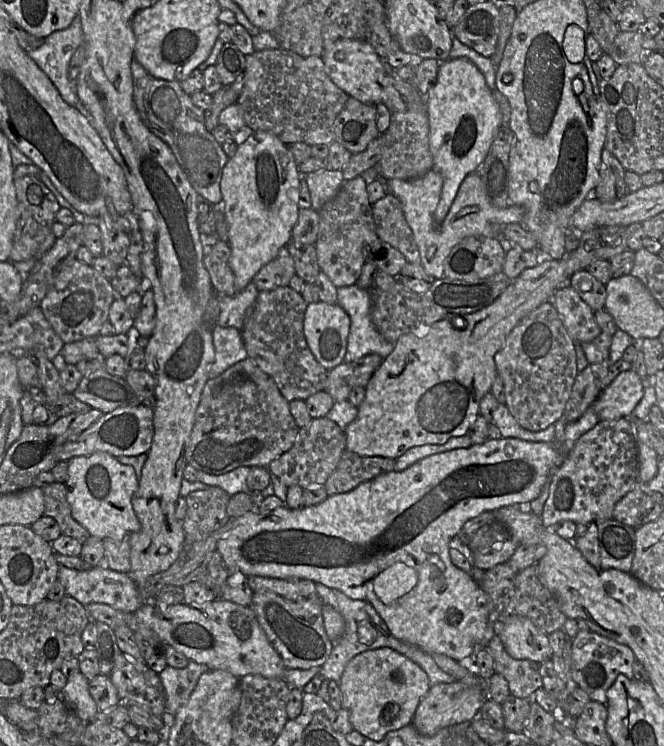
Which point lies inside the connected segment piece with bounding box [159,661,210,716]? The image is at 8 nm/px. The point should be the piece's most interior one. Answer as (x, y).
(179, 683)

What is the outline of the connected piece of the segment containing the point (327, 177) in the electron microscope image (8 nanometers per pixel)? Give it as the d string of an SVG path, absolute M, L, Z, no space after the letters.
M321 169L304 176L307 182L311 207L319 211L332 200L345 182L342 170Z

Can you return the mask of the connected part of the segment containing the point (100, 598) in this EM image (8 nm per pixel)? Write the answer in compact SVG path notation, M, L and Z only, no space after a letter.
M105 555L99 567L89 567L84 570L74 570L59 566L58 580L63 584L66 595L75 598L82 605L103 603L123 612L135 612L143 604L156 603L154 598L143 598L138 591L137 584L127 573L120 573L107 566Z

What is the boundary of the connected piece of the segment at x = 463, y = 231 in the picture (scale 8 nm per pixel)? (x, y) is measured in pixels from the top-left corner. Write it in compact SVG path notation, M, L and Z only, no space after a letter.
M432 168L423 176L411 180L396 178L385 180L385 186L387 188L387 192L392 193L400 200L405 219L412 229L414 239L419 248L421 265L425 269L426 273L432 276L434 279L445 278L444 261L451 252L452 248L460 243L464 238L469 236L501 238L503 237L500 235L500 227L502 225L521 222L524 224L525 210L523 207L509 205L504 208L498 208L492 205L488 198L485 185L477 172L470 173L463 179L444 221L439 226L435 224L434 218L440 199L443 179L439 172L437 172L435 169Z

